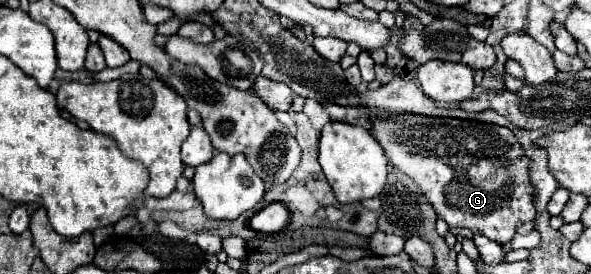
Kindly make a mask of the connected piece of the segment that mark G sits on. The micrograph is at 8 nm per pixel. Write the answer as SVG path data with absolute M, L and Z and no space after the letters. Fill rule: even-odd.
M369 110L369 114L373 118L375 140L385 150L389 162L419 184L435 212L443 216L449 228L479 230L489 240L505 244L515 236L515 226L519 222L531 222L535 218L531 184L527 184L527 160L523 160L523 150L509 128L453 118L425 118L415 114L399 114L391 120L379 120L373 110Z

